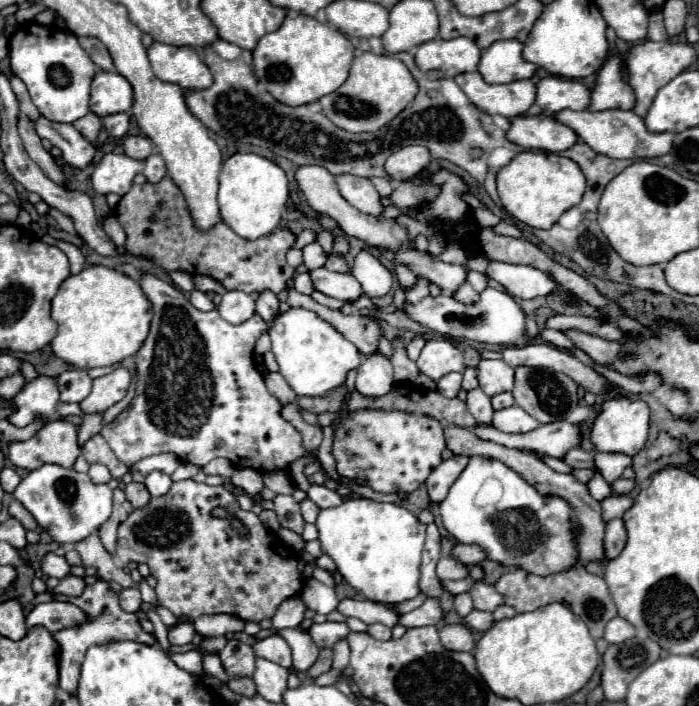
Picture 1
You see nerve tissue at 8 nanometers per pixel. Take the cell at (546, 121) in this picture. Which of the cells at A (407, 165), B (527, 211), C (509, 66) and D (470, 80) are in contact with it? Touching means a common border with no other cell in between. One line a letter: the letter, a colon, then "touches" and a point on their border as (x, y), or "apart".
A: apart
B: touches (542, 150)
C: apart
D: touches (520, 115)

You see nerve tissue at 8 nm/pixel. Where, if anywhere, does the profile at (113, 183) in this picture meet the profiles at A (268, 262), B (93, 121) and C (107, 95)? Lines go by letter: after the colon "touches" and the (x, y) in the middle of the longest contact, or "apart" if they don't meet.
A: touches (131, 185)
B: apart
C: apart

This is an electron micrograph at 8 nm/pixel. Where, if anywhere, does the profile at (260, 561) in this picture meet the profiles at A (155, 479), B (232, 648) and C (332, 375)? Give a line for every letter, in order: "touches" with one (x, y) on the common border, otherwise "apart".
A: touches (164, 493)
B: apart
C: apart

